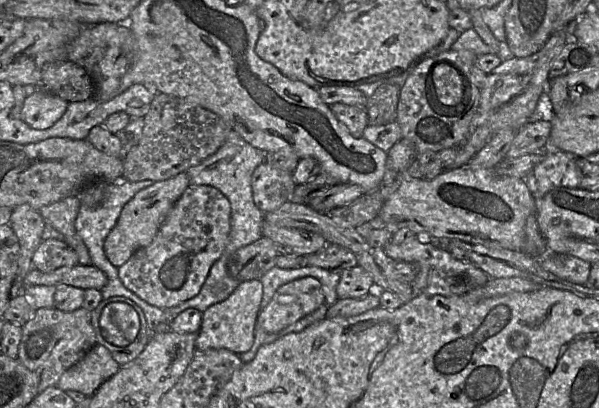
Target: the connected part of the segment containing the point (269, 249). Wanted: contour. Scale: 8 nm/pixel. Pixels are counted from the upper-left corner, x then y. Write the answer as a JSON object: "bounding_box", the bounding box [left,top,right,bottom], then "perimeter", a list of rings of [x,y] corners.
{"bounding_box":[228,237,278,281],"perimeter":[[[262,237],[257,241],[239,248],[228,262],[228,273],[239,281],[260,279],[276,266],[278,257],[276,243]]]}

